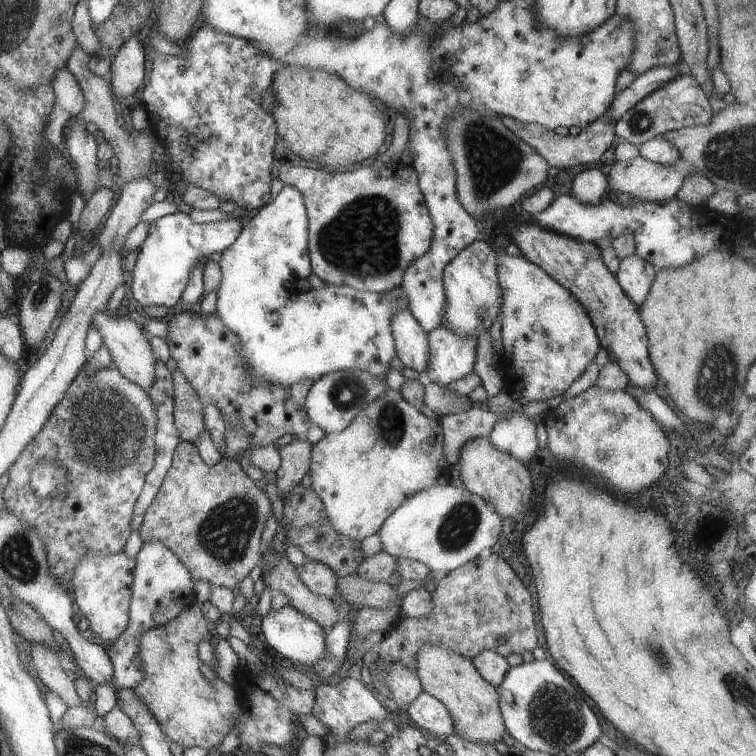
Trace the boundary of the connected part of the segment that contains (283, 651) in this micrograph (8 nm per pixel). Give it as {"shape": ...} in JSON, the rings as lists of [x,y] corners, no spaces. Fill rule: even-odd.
{"shape":[[[291,605],[279,610],[269,609],[260,618],[258,636],[264,640],[275,652],[279,652],[283,658],[288,658],[294,664],[309,666],[309,669],[324,655],[325,632],[315,621],[304,617]]]}

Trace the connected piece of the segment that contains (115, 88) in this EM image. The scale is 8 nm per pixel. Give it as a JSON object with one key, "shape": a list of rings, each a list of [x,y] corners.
{"shape":[[[137,34],[123,41],[110,62],[110,91],[120,101],[131,96],[143,82],[144,49]]]}

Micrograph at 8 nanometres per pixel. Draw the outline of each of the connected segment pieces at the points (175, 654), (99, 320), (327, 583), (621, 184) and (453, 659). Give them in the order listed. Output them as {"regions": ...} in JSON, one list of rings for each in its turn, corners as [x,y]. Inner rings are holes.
{"regions":[[[[194,602],[192,605],[182,608],[175,618],[165,624],[146,630],[138,640],[138,655],[142,664],[144,677],[132,690],[144,700],[144,705],[149,709],[152,717],[157,720],[161,730],[169,741],[176,742],[182,748],[199,747],[203,753],[217,748],[223,736],[230,730],[230,722],[240,710],[240,698],[231,685],[223,682],[217,676],[212,682],[207,682],[199,673],[200,660],[197,658],[197,645],[201,639],[209,639],[212,630],[211,625],[205,620],[200,605]]],[[[95,311],[92,314],[90,325],[95,325],[96,329],[102,336],[102,344],[108,350],[111,356],[111,366],[118,370],[133,386],[140,386],[147,392],[153,384],[155,359],[151,355],[151,347],[149,347],[148,336],[139,329],[133,320],[127,315],[119,318],[109,318],[103,311]]],[[[309,559],[296,568],[299,580],[313,593],[330,601],[336,592],[336,574],[324,564]]],[[[637,155],[628,161],[616,161],[610,165],[607,174],[609,190],[608,195],[613,199],[617,192],[628,194],[633,201],[647,201],[661,203],[661,200],[669,200],[675,196],[687,175],[695,172],[696,168],[684,158],[678,156],[672,163],[654,163],[641,155]]],[[[423,645],[416,652],[414,670],[422,691],[436,698],[447,709],[454,733],[466,741],[493,744],[501,740],[505,727],[498,705],[496,687],[491,686],[474,669],[469,659],[435,645]]]]}

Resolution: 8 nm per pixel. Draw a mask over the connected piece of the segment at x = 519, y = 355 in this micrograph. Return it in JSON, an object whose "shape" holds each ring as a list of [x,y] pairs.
{"shape":[[[499,254],[496,275],[502,290],[502,350],[497,362],[504,372],[503,388],[521,395],[526,402],[561,396],[593,361],[600,347],[592,322],[567,289],[521,255]]]}

